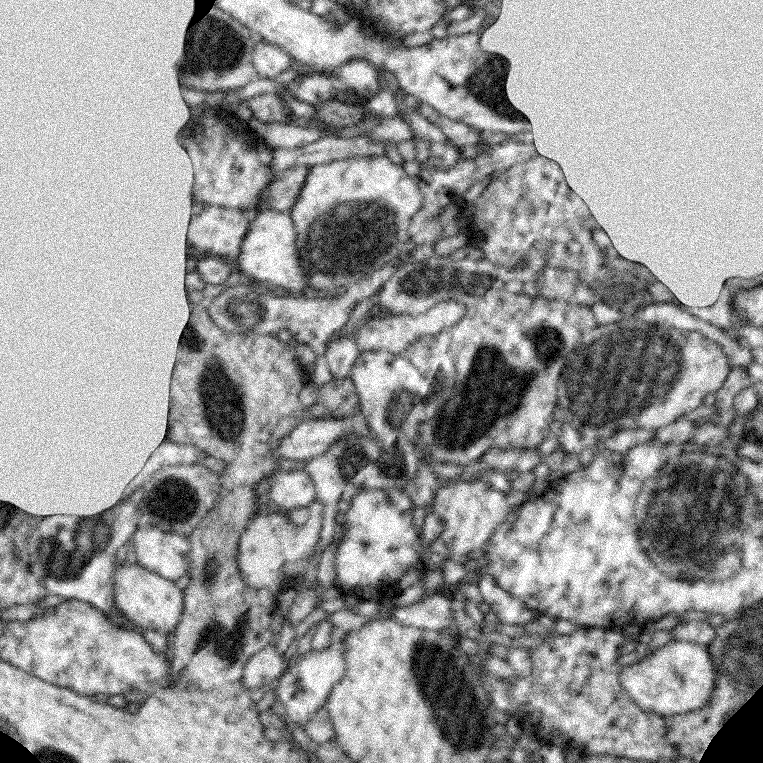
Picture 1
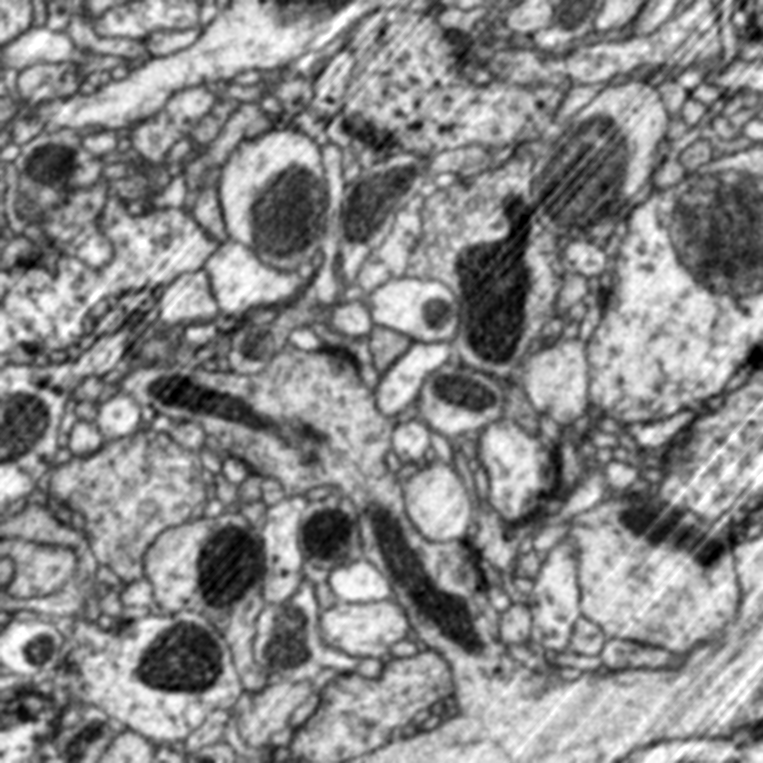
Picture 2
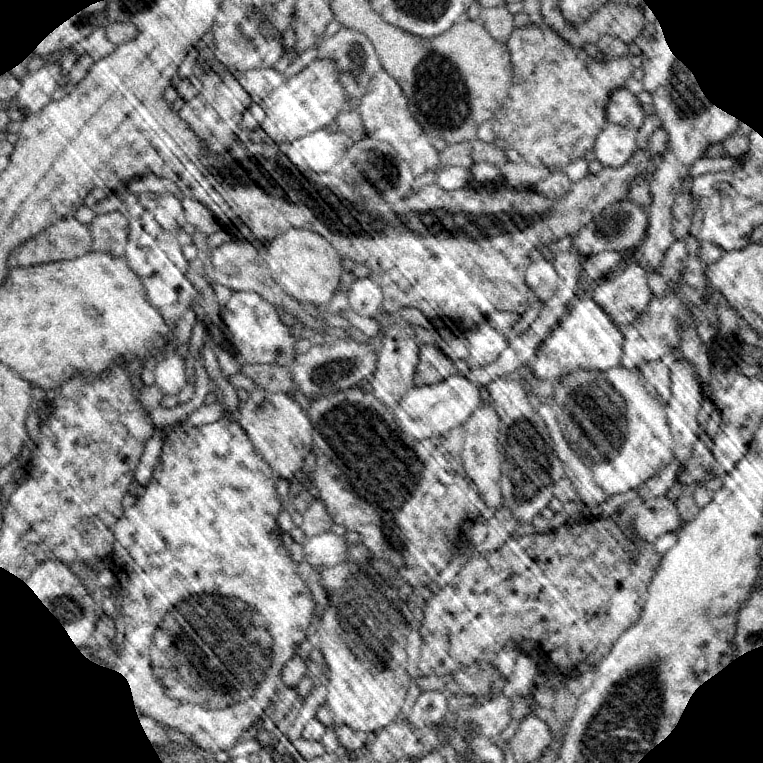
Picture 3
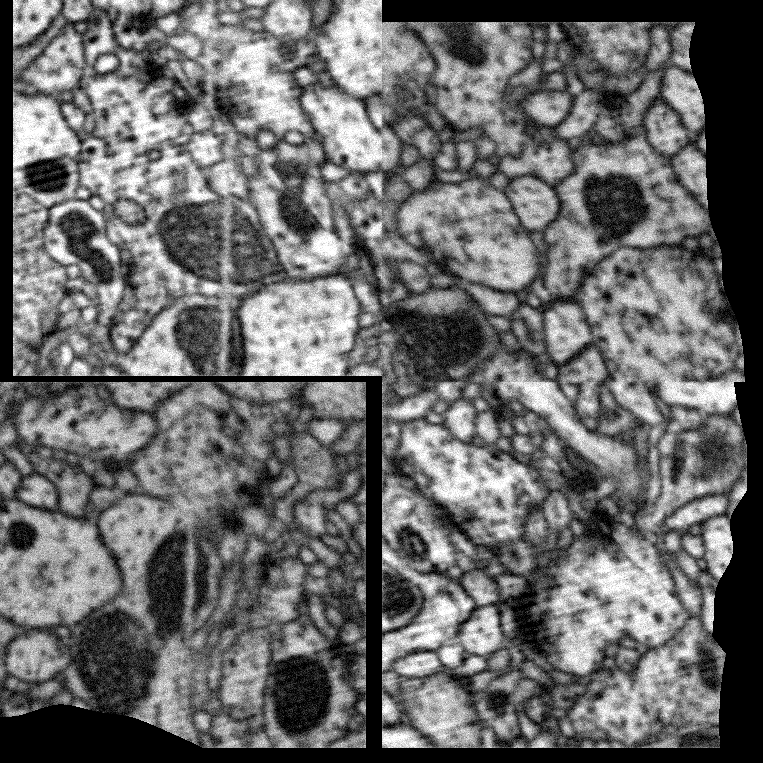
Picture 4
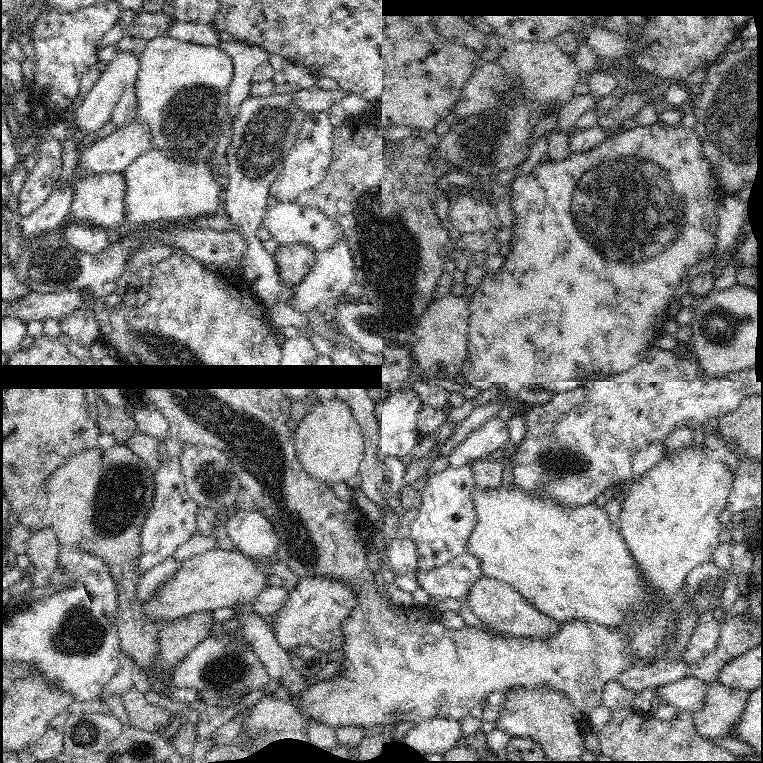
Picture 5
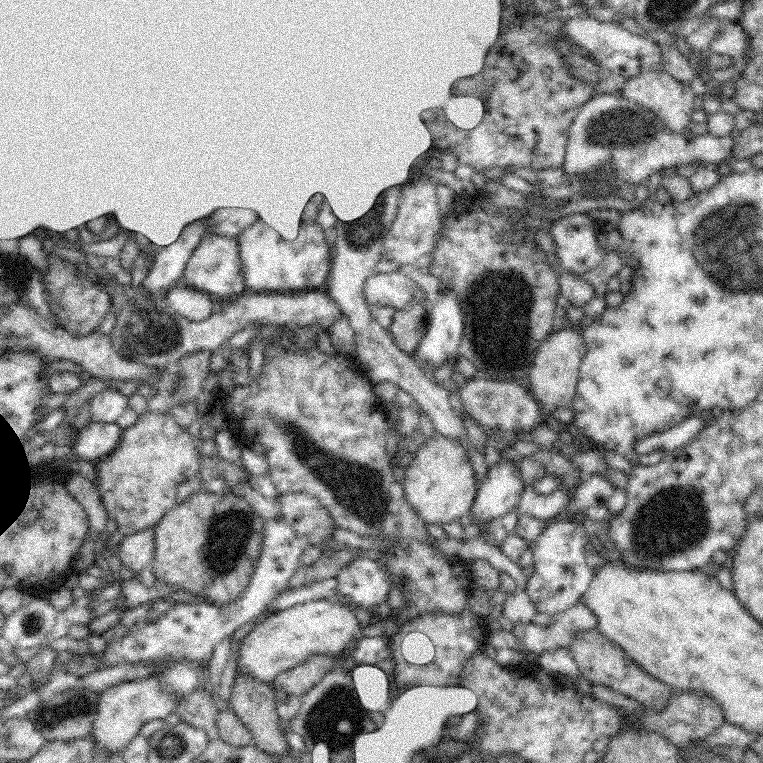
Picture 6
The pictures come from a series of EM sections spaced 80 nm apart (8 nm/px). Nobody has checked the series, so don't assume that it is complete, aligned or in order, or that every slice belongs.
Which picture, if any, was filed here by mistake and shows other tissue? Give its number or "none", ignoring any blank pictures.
4

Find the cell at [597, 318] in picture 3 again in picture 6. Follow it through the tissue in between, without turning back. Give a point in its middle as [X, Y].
[275, 252]

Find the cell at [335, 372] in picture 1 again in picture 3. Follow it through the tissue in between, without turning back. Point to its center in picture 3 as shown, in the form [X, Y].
[486, 344]

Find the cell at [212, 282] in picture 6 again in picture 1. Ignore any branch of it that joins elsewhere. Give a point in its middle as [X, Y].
[219, 230]

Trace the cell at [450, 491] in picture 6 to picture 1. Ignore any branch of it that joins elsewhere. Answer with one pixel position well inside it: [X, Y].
[270, 548]

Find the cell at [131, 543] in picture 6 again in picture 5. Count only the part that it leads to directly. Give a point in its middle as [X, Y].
[43, 551]

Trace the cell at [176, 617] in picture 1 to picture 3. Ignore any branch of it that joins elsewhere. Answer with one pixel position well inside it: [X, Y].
[308, 101]

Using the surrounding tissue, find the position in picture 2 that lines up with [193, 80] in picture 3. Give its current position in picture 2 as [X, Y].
[428, 713]

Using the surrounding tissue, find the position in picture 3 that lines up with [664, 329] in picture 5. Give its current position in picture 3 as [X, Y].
[108, 579]

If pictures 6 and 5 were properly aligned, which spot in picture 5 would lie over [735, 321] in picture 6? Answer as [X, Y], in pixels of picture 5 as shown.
[622, 282]

